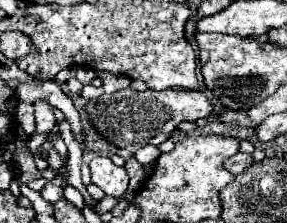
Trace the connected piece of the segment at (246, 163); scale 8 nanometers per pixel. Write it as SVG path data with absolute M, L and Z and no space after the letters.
M236 153L234 157L226 159L224 163L226 163L226 169L228 169L230 173L238 175L238 173L242 173L246 167L250 167L250 165L254 163L254 159L252 159L250 155L246 155L246 153Z

